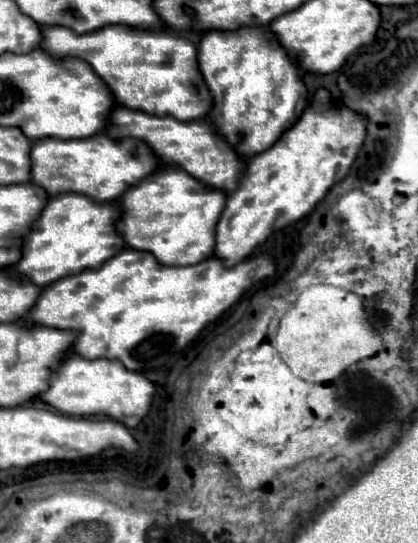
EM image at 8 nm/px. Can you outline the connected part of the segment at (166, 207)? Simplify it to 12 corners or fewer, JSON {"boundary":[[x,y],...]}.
{"boundary":[[164,167],[120,197],[162,263],[214,255],[224,191]]}

